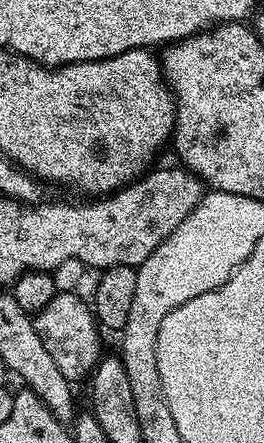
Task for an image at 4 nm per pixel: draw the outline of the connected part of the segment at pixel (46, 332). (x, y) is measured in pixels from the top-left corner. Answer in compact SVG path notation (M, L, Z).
M58 292L44 309L38 311L33 317L34 327L44 343L44 348L51 353L56 368L63 373L65 379L71 382L77 382L80 379L83 381L98 365L104 352L100 338L102 332L97 318L94 317L93 309L79 296L80 294L76 292Z

